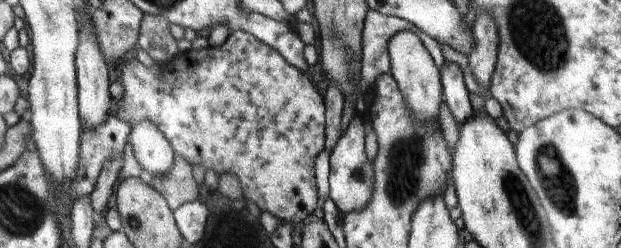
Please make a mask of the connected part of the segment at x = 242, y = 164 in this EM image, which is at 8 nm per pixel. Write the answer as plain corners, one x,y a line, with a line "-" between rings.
238,30
230,32
228,39
219,47
207,47
205,50
188,50
179,52
169,64
153,64
144,66
137,57
121,62
118,66
119,78
123,82
123,104
117,110
118,117
123,120
130,120
132,126
139,123
153,123
166,135
166,138
173,145
175,151
181,158
187,158
191,165
201,164
205,170
214,170
218,175
233,174
239,178
243,191
244,201
253,202
260,210
269,212
279,220
287,220
293,225
299,225
305,219
309,219
315,206
317,206
317,186
315,186
315,172
313,172
313,162
319,152
325,148
325,105
323,94
317,92
313,82
301,74
299,69
295,70
294,65
286,60
278,50
271,48
268,44
263,44
256,36
251,33

